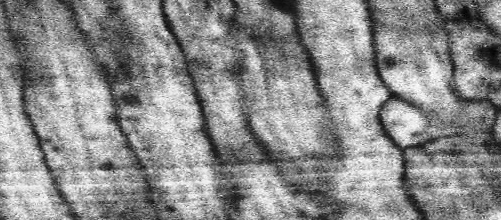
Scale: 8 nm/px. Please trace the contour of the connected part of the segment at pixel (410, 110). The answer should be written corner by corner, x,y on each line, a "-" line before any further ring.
392,99
384,105
382,121
388,127
386,133
398,147
414,147
436,139
438,132
434,134
434,131
445,124
440,121
440,115
438,117
430,111
426,113
420,107
408,105
398,99

